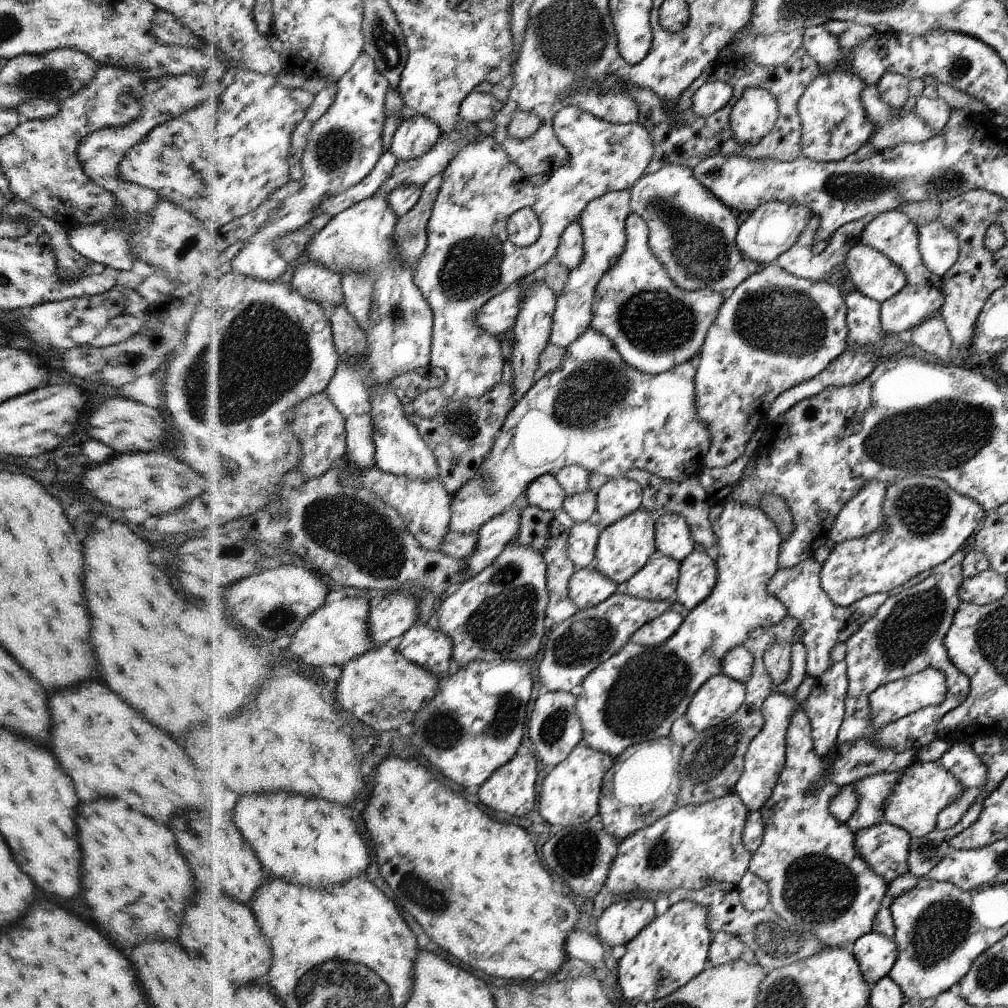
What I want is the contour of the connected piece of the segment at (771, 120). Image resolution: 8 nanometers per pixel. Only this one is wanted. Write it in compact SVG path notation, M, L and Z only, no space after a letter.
M762 87L747 88L732 107L729 125L734 140L741 145L756 145L779 118L775 96Z

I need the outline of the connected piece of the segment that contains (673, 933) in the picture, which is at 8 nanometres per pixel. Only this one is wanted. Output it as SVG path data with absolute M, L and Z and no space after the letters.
M694 901L677 902L625 944L626 953L618 960L614 984L622 992L624 1002L648 1004L664 998L686 986L709 965L712 942L708 909Z

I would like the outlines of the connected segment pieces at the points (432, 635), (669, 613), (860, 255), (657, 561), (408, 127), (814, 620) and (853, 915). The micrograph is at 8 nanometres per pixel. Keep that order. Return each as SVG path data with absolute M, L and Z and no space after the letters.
M416 624L403 636L398 648L408 660L440 677L446 676L452 668L455 644L442 629L434 630L426 624Z
M668 610L662 612L654 620L644 624L634 635L631 641L643 647L656 647L659 644L666 643L683 624L682 617L676 610Z
M858 243L847 254L846 266L853 288L874 300L884 302L900 290L892 290L888 280L888 268L880 264L880 252L868 245Z
M659 554L652 557L652 564L648 564L648 568L642 568L636 574L636 578L628 579L623 585L622 590L630 596L646 599L649 601L668 601L670 596L674 596L677 592L679 582L679 571L682 569L681 564L675 557L669 557Z
M417 114L400 126L392 151L402 162L416 161L432 152L442 136L443 129L436 121Z
M814 557L799 562L796 566L790 568L779 569L772 576L767 584L767 591L774 595L778 600L783 601L783 605L787 608L787 614L794 617L799 622L801 628L800 643L806 647L806 672L811 677L817 679L823 675L832 665L830 659L830 650L838 644L838 642L846 642L863 626L868 620L874 618L878 614L878 610L890 598L887 593L875 593L874 595L865 596L863 599L857 600L848 607L841 607L832 602L822 585L822 568L819 561Z
M796 709L790 717L786 733L785 762L770 798L760 808L766 824L762 846L753 855L748 870L759 876L769 888L770 907L788 924L813 935L822 946L838 948L844 942L853 942L872 931L874 919L886 902L887 881L872 870L858 854L855 833L830 811L830 804L839 794L834 781L820 783L824 776L824 758L815 751L808 712Z

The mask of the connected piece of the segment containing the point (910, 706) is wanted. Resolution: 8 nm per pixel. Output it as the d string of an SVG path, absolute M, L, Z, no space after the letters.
M928 668L928 670L918 674L886 683L870 696L871 720L874 722L876 729L882 728L888 723L902 719L922 707L940 704L945 699L946 691L944 674L933 668Z

